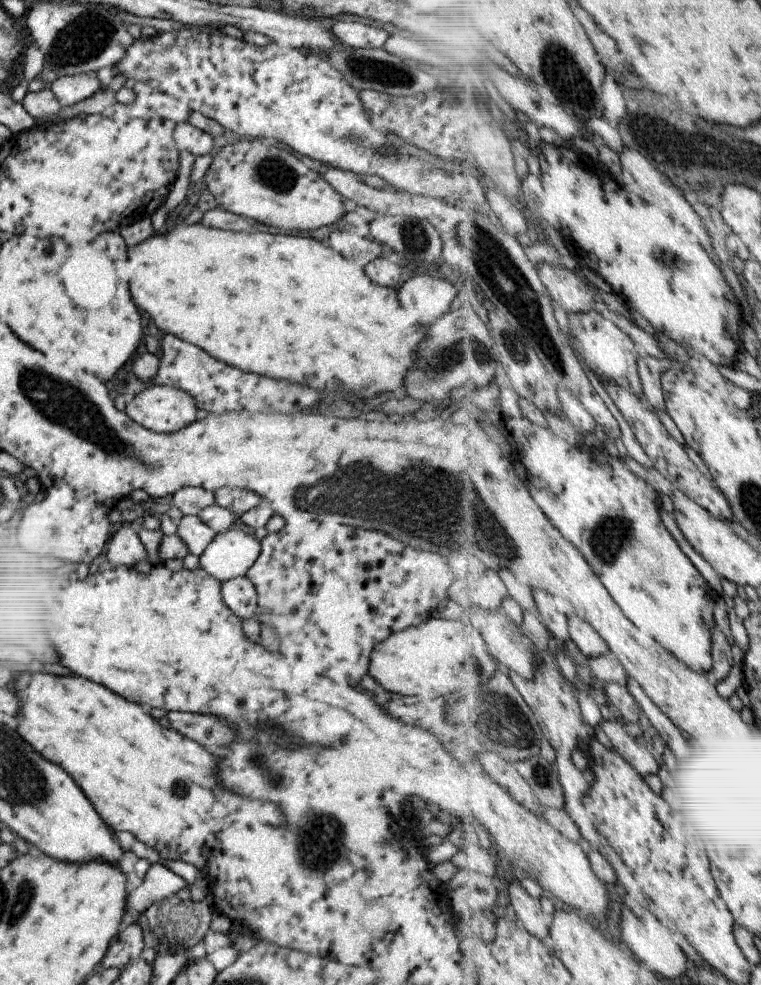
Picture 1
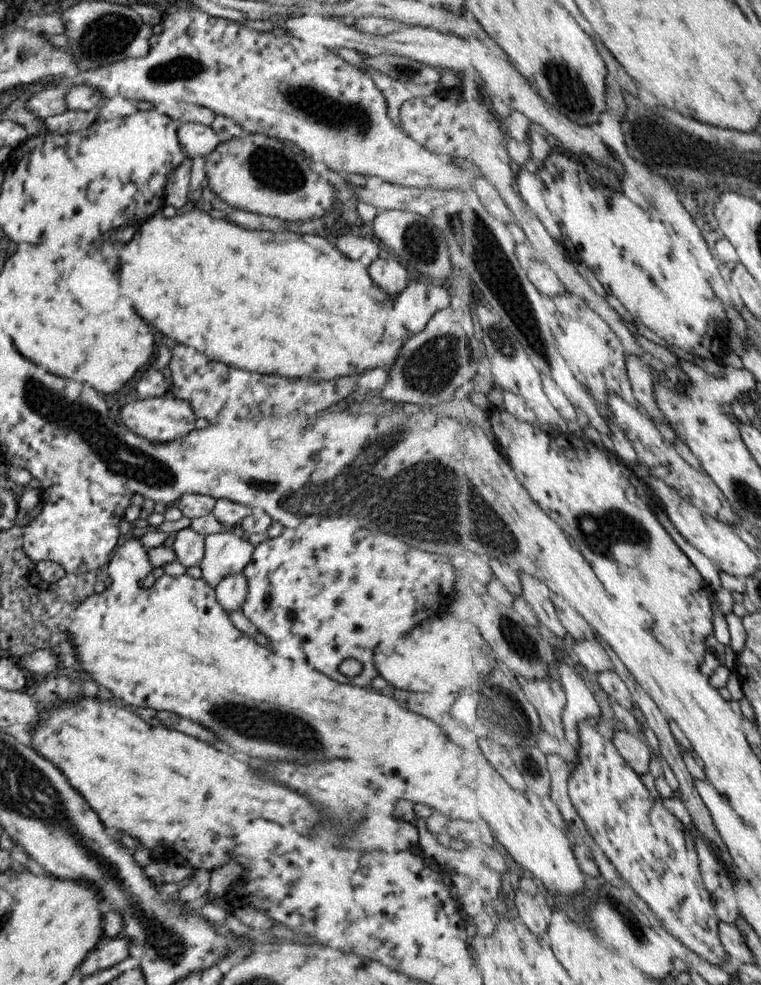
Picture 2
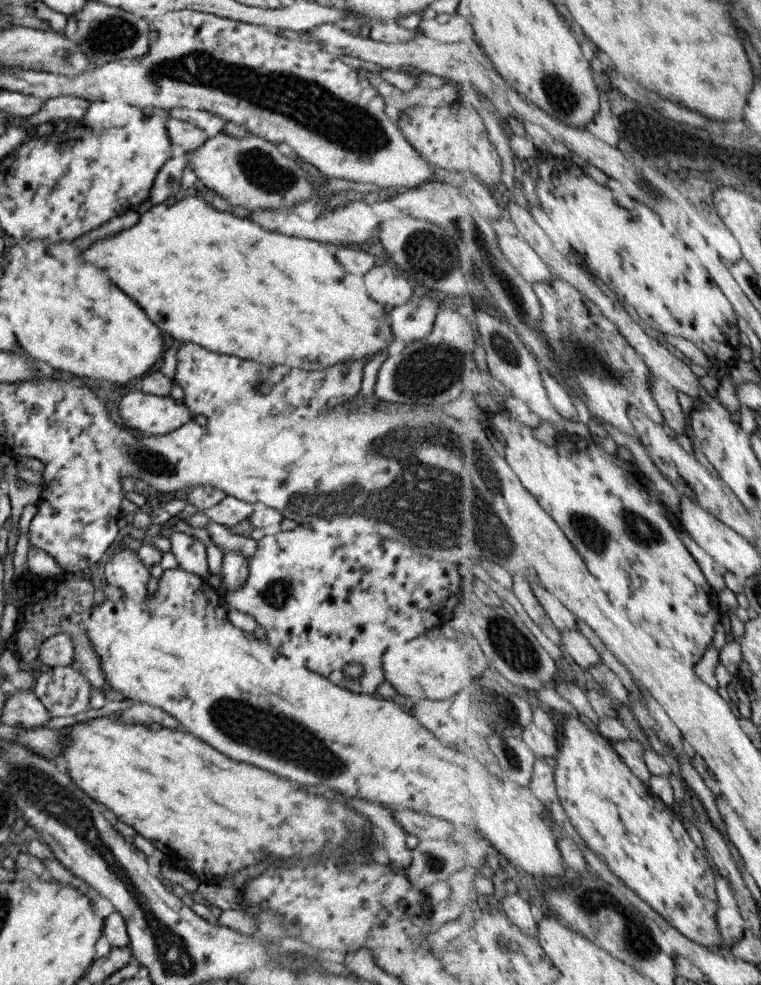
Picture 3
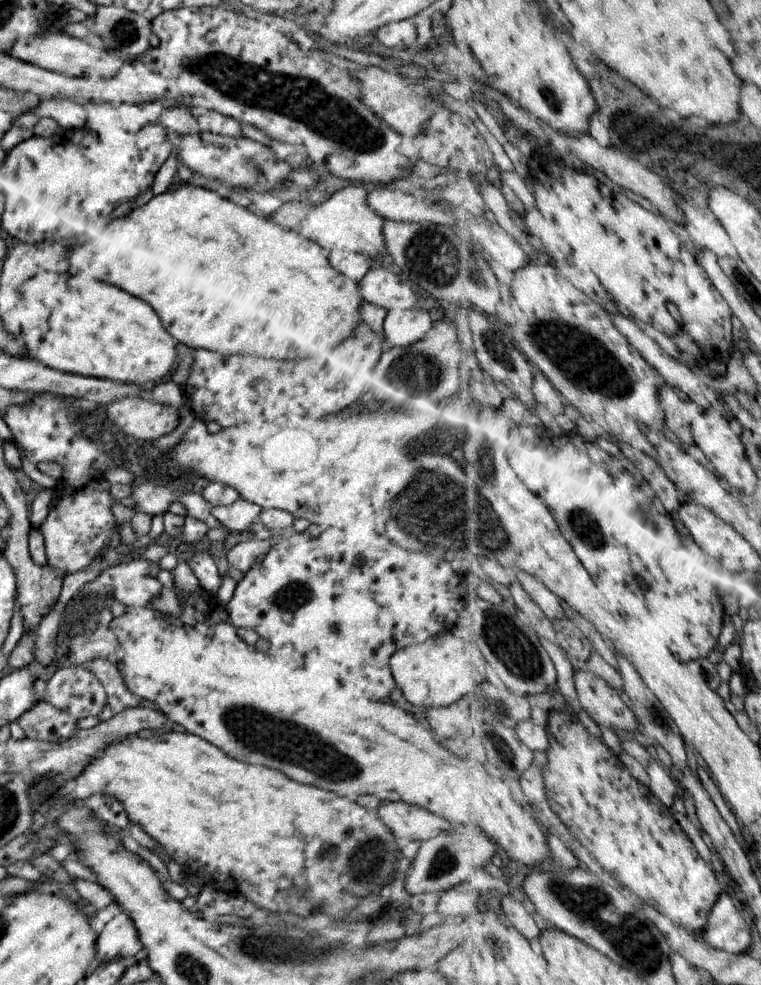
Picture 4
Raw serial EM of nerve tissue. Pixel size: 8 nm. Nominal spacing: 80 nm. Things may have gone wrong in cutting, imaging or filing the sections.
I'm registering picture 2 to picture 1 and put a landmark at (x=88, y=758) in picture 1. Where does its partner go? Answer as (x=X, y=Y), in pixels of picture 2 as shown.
(x=83, y=761)

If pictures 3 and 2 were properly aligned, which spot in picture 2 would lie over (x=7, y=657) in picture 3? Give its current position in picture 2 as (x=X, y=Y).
(x=10, y=661)

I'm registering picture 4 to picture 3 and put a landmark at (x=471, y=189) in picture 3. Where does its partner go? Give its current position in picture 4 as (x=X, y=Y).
(x=467, y=187)

